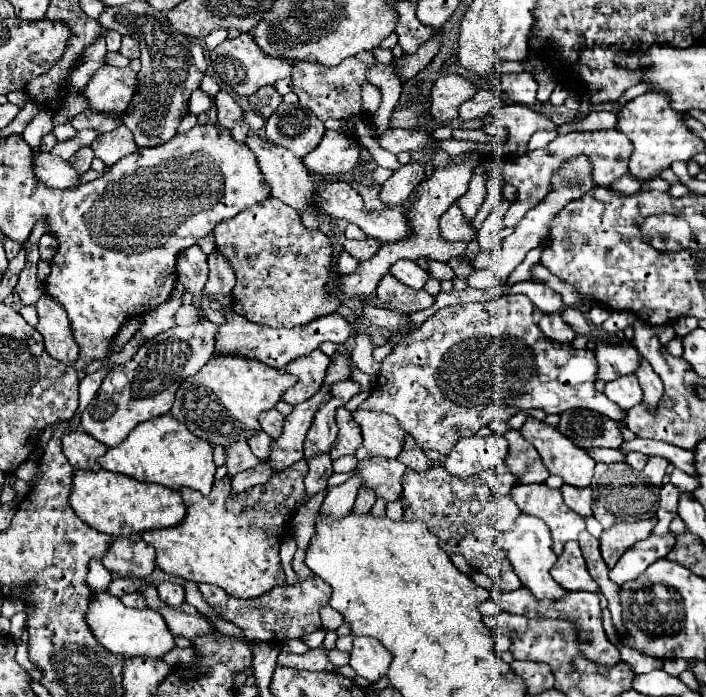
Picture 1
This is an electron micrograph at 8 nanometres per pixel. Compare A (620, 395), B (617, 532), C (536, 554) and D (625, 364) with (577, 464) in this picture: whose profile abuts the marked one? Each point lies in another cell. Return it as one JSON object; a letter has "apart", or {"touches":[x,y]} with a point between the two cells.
{"A":"apart","B":"apart","C":"apart","D":"apart"}

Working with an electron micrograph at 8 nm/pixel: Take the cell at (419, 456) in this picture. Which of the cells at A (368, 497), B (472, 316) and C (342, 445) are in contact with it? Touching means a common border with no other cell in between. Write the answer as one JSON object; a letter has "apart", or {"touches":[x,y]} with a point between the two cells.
{"A":"apart","B":{"touches":[416,442]},"C":"apart"}

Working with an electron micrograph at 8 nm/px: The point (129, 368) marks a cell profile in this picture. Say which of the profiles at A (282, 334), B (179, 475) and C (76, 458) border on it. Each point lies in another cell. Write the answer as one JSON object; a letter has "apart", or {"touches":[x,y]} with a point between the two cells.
{"A":{"touches":[214,340]},"B":{"touches":[136,426]},"C":{"touches":[94,437]}}

